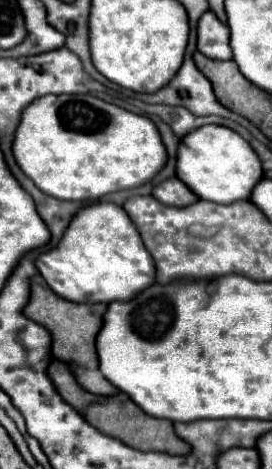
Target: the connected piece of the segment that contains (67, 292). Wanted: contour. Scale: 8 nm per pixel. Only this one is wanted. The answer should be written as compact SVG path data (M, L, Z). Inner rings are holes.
M106 201L78 211L58 247L42 253L36 267L48 287L72 303L110 305L114 301L132 301L156 283L154 259L150 259L134 223L122 207Z

